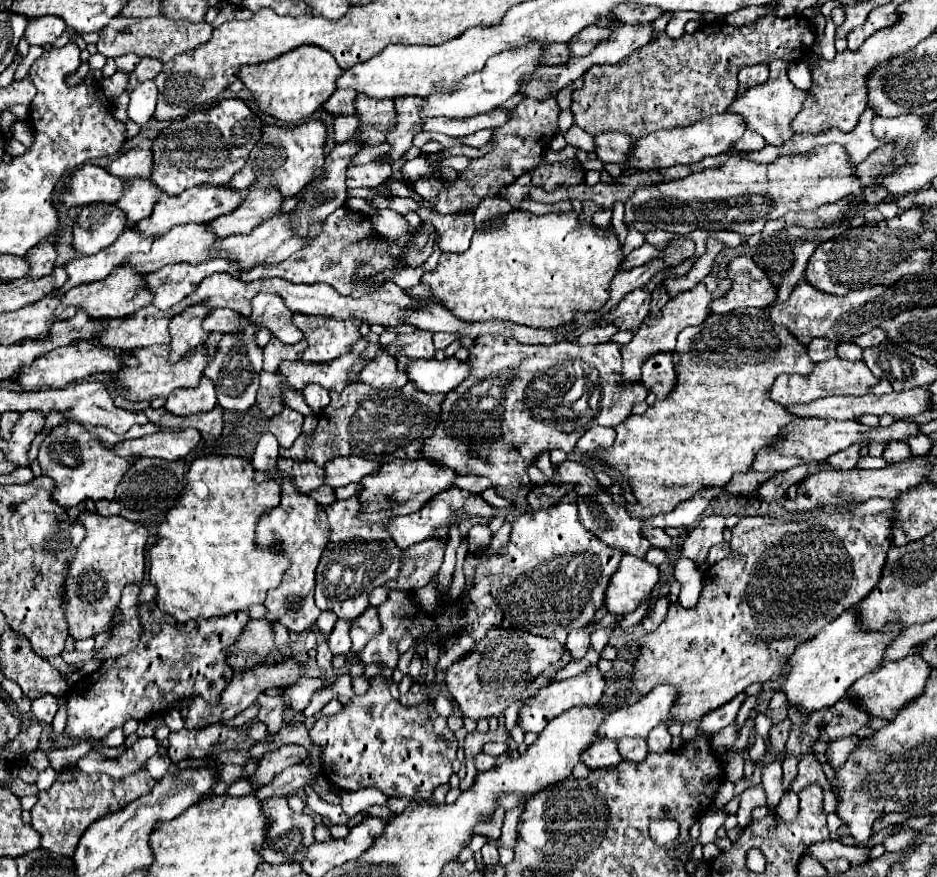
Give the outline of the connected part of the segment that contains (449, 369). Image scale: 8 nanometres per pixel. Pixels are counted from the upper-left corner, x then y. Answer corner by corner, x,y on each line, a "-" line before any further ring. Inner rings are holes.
457,359
411,361
405,367
409,383
423,393
449,393
469,375
469,365

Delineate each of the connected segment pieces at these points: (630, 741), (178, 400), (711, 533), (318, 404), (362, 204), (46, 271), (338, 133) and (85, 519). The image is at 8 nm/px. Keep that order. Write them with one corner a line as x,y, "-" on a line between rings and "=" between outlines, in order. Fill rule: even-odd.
623,737
623,739
617,741
617,749
619,749
619,753
621,753
623,759
633,761
633,763
641,763
649,755
647,745
645,745
645,739
=
203,377
193,389
175,389
171,397
167,397
167,411
173,415
195,415
201,411
209,411
217,405
215,385
209,377
=
709,515
697,521
695,527
689,531
689,537
681,547
681,553
683,557
703,567
707,563
707,551
721,541
723,541
723,517
=
313,383
307,385
303,389
303,395
307,405
313,409
313,413
321,413
329,405
329,391
323,389
321,385
313,385
=
350,198
346,201
346,207
354,212
361,213
363,215
369,215
373,211
376,211
376,208
372,205
369,205
367,199
363,198
=
41,241
39,245
35,245
35,249
31,249
25,255
31,271
27,273
29,279
35,277
43,277
43,275
51,275
53,273
53,263
57,259
57,251
49,241
=
343,115
343,117
337,117
335,123
333,123
333,141
335,143
345,143
351,139
351,135
355,133
357,129
357,115
=
87,511
79,513
77,521
87,529
87,535
77,547
67,569
63,611
69,635
73,639
89,639
111,627
123,587
143,581
147,529
139,523
125,521
123,517
101,517

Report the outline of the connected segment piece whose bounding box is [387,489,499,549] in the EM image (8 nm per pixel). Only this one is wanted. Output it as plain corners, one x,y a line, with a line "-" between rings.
447,489
447,493
437,493
435,497
431,497
431,501
427,501
427,505
423,505
423,509
419,509
419,513
411,513
411,515
403,515
403,517
395,517
391,521
391,529
389,535
391,539
395,541
395,545
399,545
399,549
407,549
411,547
413,543
419,543
419,541
425,541
433,535
433,531
441,529
441,527
449,527
453,525
455,521
461,519
461,515
467,513
469,517
481,521
489,521
493,517
499,517
499,509
491,507
483,497
477,497
477,495
469,495
461,489

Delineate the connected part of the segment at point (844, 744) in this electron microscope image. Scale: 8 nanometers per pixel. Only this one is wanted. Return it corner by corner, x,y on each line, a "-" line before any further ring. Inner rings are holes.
845,737
845,739
839,739
839,741
831,741
829,743
829,749
827,749
827,759
829,759
829,765
843,765
843,761
847,761
847,757
851,755
851,751
859,745
859,737

